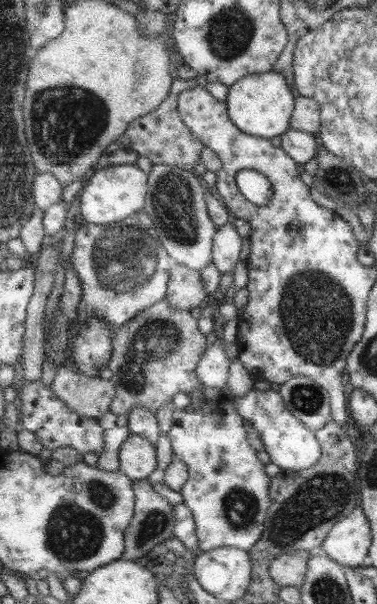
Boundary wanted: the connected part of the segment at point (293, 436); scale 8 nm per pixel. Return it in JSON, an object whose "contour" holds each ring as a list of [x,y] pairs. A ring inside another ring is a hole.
{"contour":[[[253,388],[245,396],[239,396],[232,399],[234,409],[244,421],[249,421],[251,426],[257,430],[265,447],[267,454],[271,456],[271,463],[279,466],[283,472],[303,471],[314,466],[321,458],[321,446],[313,431],[308,430],[287,408],[279,392],[275,390],[257,390]]]}

